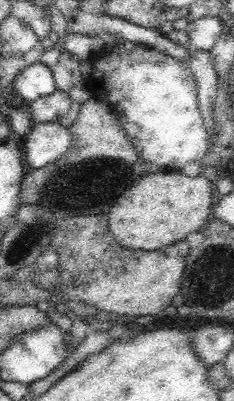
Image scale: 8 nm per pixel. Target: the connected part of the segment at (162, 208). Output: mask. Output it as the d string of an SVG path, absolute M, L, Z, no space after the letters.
M156 172L142 176L112 206L108 226L113 237L132 250L158 250L184 240L187 234L200 231L212 216L212 183L204 176L190 177L180 172Z

